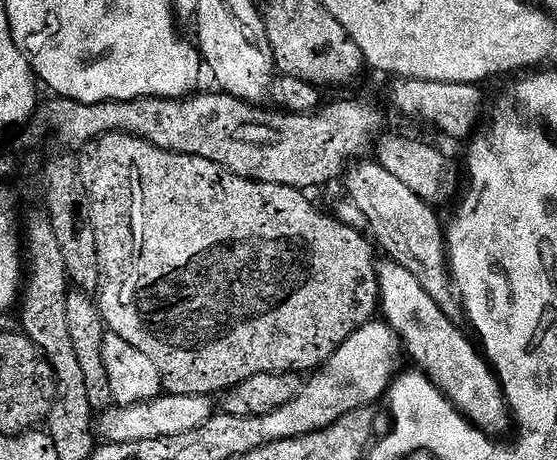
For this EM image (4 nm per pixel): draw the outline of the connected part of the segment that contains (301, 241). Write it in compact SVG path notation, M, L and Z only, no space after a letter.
M103 135L101 139L97 139L95 143L87 143L78 155L80 172L82 173L82 185L86 185L86 193L90 197L90 217L92 218L92 228L94 229L94 237L98 241L98 261L100 262L100 290L98 292L98 306L100 308L100 316L104 318L104 326L111 334L122 337L122 341L134 345L134 349L138 349L141 353L146 353L146 357L150 357L160 374L160 386L169 395L207 395L209 397L219 396L221 393L229 391L231 387L237 387L242 381L246 381L250 377L254 377L258 373L282 373L283 371L294 371L297 373L311 373L320 367L326 361L330 361L330 357L334 357L334 353L342 344L353 335L362 325L373 322L374 316L377 314L380 305L380 283L376 280L378 270L378 258L372 252L373 244L369 238L362 234L357 228L348 227L340 222L339 218L323 215L310 200L307 199L303 190L295 187L283 187L282 185L274 185L273 183L255 183L249 179L238 177L234 173L230 173L226 169L222 169L222 165L214 165L214 161L206 161L202 157L190 157L182 153L174 153L166 149L158 149L154 145L150 145L141 139L135 139L133 135Z

